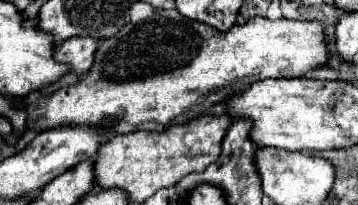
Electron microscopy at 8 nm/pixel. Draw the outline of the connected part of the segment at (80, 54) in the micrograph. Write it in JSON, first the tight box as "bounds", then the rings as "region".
{"bounds":[55,35,99,75],"region":[[[89,35],[87,37],[69,37],[57,47],[55,59],[59,63],[71,65],[73,73],[81,73],[83,75],[93,65],[97,45],[99,45],[99,39],[93,39]]]}

